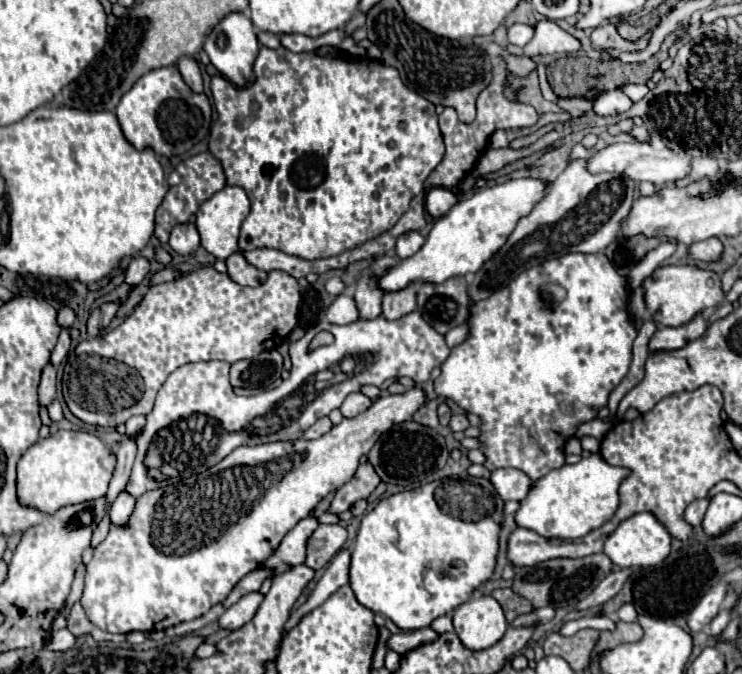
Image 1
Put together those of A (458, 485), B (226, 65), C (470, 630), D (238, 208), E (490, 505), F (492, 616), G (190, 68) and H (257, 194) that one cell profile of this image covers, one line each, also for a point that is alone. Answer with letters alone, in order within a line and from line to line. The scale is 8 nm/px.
A E
B
C F
D
G
H

